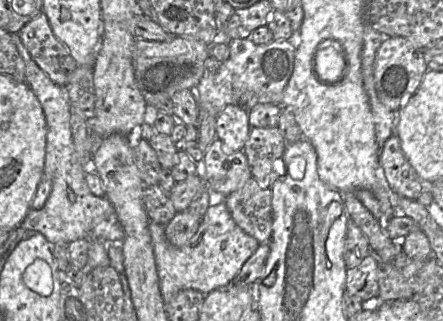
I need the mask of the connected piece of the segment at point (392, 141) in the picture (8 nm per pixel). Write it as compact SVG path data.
M393 133L383 144L379 163L392 192L401 197L417 199L427 187L404 155L399 137Z

